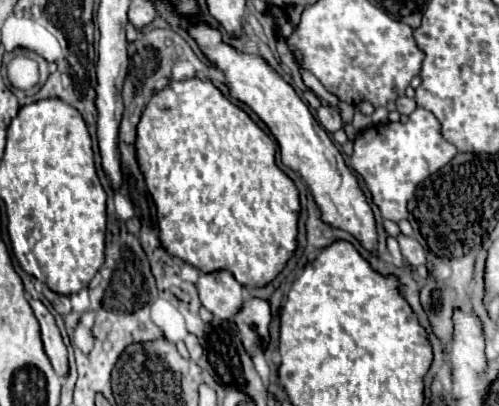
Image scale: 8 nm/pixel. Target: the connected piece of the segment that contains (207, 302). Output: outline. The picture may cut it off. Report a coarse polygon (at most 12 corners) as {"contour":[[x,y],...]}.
{"contour":[[226,270],[200,272],[202,306],[222,320],[242,308],[244,288]]}

